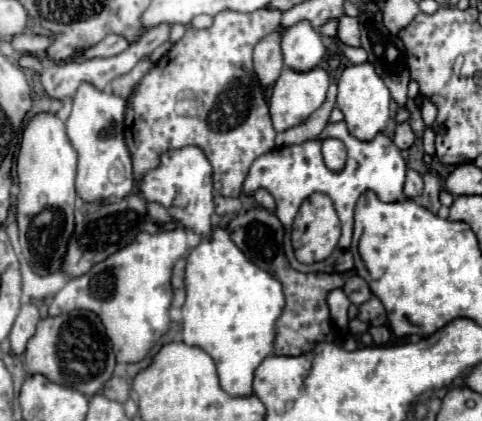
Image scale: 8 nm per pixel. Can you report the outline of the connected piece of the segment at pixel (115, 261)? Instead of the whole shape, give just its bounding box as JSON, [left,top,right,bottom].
[50,225,186,363]

